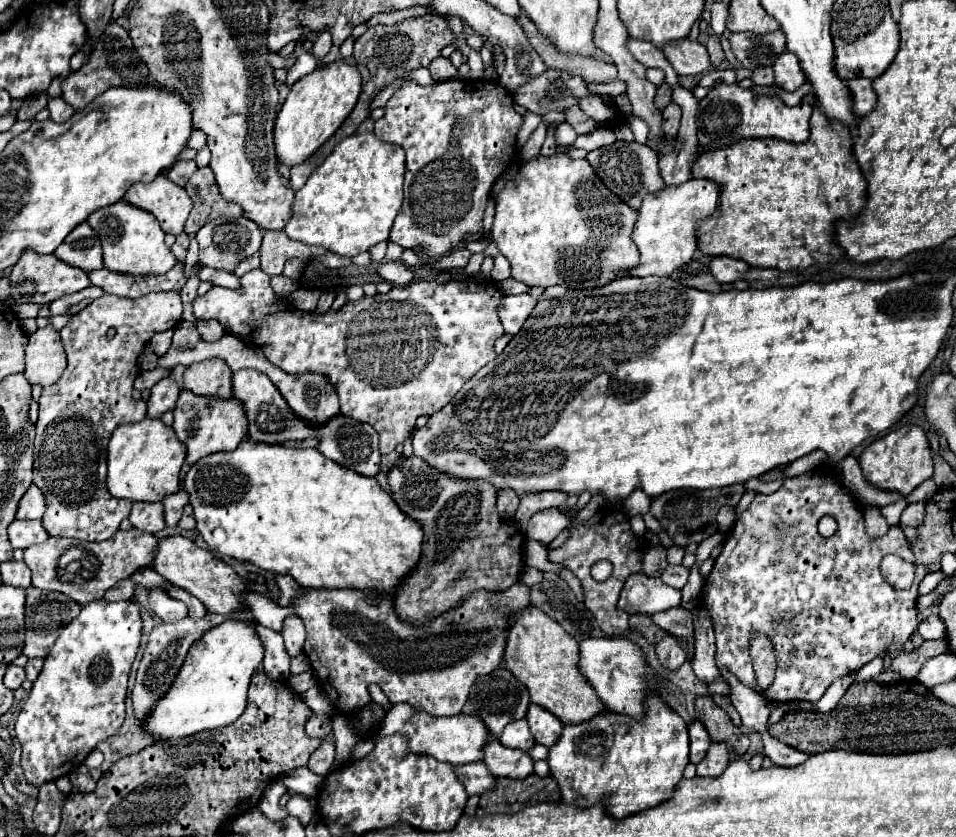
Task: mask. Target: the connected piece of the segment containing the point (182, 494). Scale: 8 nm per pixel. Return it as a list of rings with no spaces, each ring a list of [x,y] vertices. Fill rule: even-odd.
[[[181,487],[179,493],[165,497],[163,499],[163,507],[165,507],[165,521],[167,527],[175,527],[183,515],[183,507],[189,503],[189,493]]]

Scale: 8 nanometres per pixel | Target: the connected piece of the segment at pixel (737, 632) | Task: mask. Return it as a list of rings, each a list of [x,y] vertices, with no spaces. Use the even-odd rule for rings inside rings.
[[[811,471],[811,473],[805,473],[805,475],[799,475],[799,477],[791,477],[791,479],[785,479],[785,483],[781,485],[779,491],[771,493],[771,495],[761,495],[757,493],[753,503],[749,505],[747,511],[743,511],[743,515],[739,515],[735,527],[731,529],[731,533],[727,535],[725,543],[723,543],[723,553],[715,559],[715,567],[711,571],[711,575],[705,579],[705,587],[701,591],[701,603],[705,603],[705,607],[711,611],[711,617],[713,617],[713,625],[715,629],[716,640],[716,655],[715,660],[717,665],[727,665],[741,683],[745,683],[747,687],[753,687],[755,685],[755,679],[753,679],[753,665],[751,665],[751,659],[749,659],[749,639],[755,635],[755,633],[765,633],[773,645],[775,645],[775,655],[777,655],[777,667],[781,669],[781,673],[775,673],[775,681],[773,685],[765,691],[765,699],[767,701],[773,701],[773,703],[787,703],[787,701],[819,701],[821,695],[825,693],[825,689],[839,677],[843,675],[849,675],[857,669],[861,669],[865,663],[869,663],[871,659],[875,659],[877,655],[887,655],[895,649],[899,649],[909,637],[911,633],[915,631],[917,627],[917,587],[921,583],[921,579],[927,575],[927,569],[923,565],[915,565],[917,569],[917,577],[913,581],[913,585],[909,589],[903,589],[903,591],[897,591],[893,589],[883,577],[881,577],[881,571],[879,571],[879,563],[885,555],[899,555],[901,559],[905,561],[915,561],[915,555],[913,551],[909,549],[907,545],[907,539],[903,535],[903,531],[899,527],[891,527],[887,535],[879,537],[879,539],[869,539],[867,533],[865,533],[865,525],[863,525],[863,513],[861,509],[857,507],[857,503],[853,501],[851,493],[847,491],[845,485],[841,485],[841,481],[837,477],[833,477],[831,473],[821,473],[821,471]],[[823,515],[831,515],[837,519],[837,533],[829,539],[821,537],[819,531],[817,531],[817,521],[823,517]]]

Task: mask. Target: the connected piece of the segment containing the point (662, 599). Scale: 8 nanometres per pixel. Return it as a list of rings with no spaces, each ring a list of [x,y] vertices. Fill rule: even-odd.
[[[635,575],[635,581],[640,582],[628,591],[625,608],[631,615],[655,615],[681,603],[681,591],[665,585],[660,578]]]

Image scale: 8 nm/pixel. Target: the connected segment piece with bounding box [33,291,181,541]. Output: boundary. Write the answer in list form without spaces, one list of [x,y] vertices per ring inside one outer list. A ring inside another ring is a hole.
[[[169,291],[169,293],[149,293],[149,295],[143,295],[139,299],[123,299],[123,297],[115,297],[115,295],[107,295],[103,293],[99,299],[91,301],[91,305],[87,305],[81,313],[73,315],[69,319],[69,323],[61,329],[61,339],[63,339],[63,347],[65,347],[65,353],[67,353],[67,359],[69,359],[69,365],[67,369],[63,371],[61,379],[55,383],[55,385],[49,385],[47,389],[43,389],[41,393],[41,399],[39,399],[39,419],[35,423],[37,427],[37,437],[35,437],[35,467],[33,467],[33,483],[45,493],[45,501],[47,501],[47,511],[41,519],[45,531],[51,535],[51,537],[69,537],[69,539],[79,539],[79,541],[105,541],[109,539],[111,535],[117,533],[119,525],[123,519],[129,517],[131,513],[131,505],[133,501],[127,501],[127,499],[115,499],[111,497],[111,493],[107,491],[107,485],[105,485],[105,477],[107,477],[107,443],[109,443],[109,437],[111,433],[119,427],[119,425],[125,425],[125,423],[139,423],[147,417],[147,403],[145,401],[135,401],[133,399],[133,381],[139,373],[139,365],[137,365],[137,357],[139,353],[143,351],[143,347],[149,343],[149,339],[159,333],[159,331],[167,331],[171,327],[175,327],[177,323],[181,321],[181,297],[179,293],[175,291]],[[109,329],[115,329],[115,337],[113,339],[107,339],[107,331]]]

